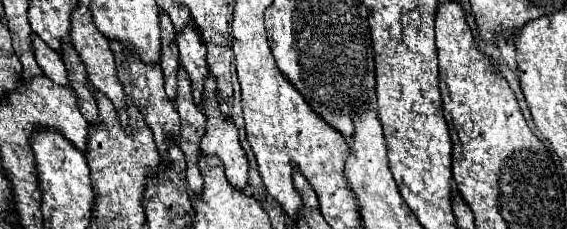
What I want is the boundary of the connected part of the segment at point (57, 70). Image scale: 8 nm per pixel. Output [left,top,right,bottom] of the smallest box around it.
[32,34,68,86]

